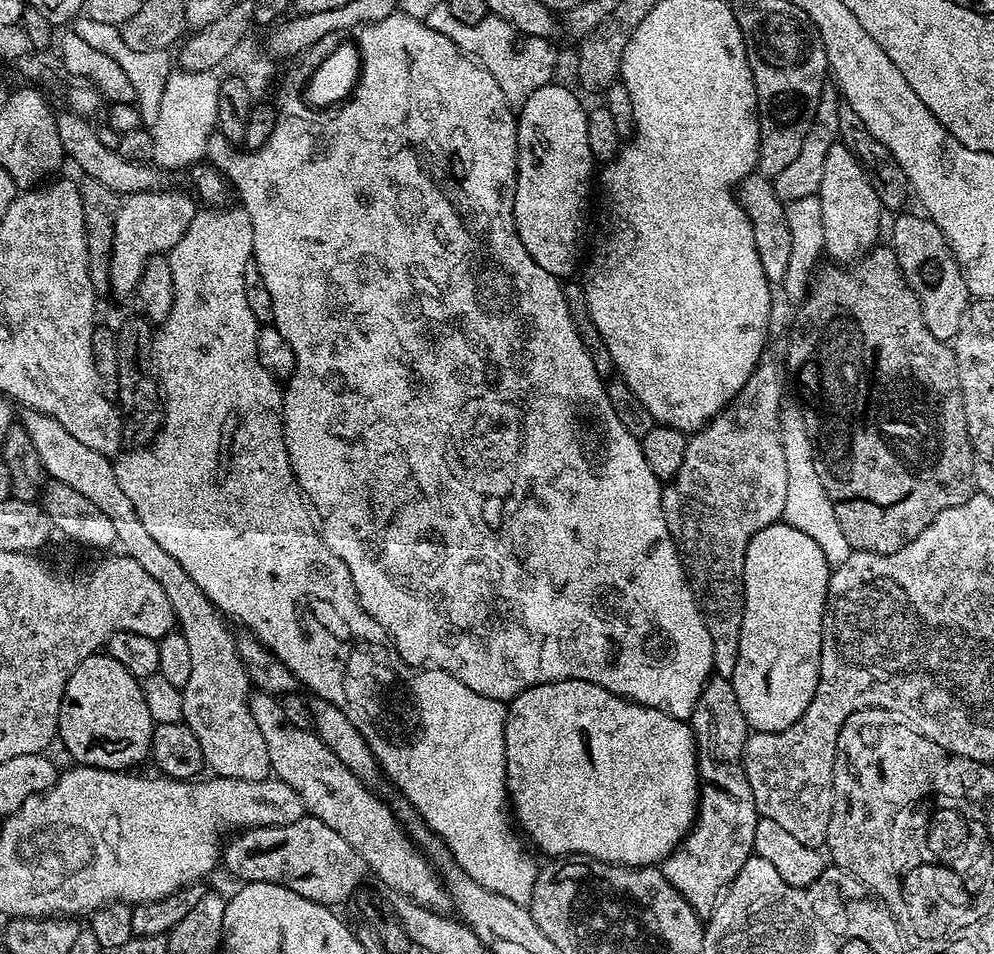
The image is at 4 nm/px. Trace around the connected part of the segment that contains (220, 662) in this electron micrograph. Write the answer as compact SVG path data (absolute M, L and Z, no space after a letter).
M24 408L19 413L18 423L30 434L30 442L34 442L34 450L40 459L41 469L45 473L52 475L51 479L57 484L68 484L70 490L78 490L82 498L94 502L106 518L114 525L114 534L116 535L116 544L119 551L125 556L134 558L162 590L166 590L166 598L170 598L170 606L174 606L174 614L178 630L186 638L186 646L190 646L190 679L182 689L182 714L184 715L183 723L194 730L194 738L198 738L198 743L202 745L202 754L204 763L217 776L224 776L227 780L267 780L272 772L272 763L270 762L270 750L266 746L265 740L262 739L262 730L258 730L258 722L254 722L254 714L250 703L250 681L248 672L244 669L244 664L240 660L240 655L236 649L237 639L232 636L228 630L225 617L206 598L206 594L196 585L194 578L182 570L182 565L162 550L158 546L156 539L150 535L146 526L138 518L138 513L134 510L134 505L130 503L130 498L126 498L126 493L122 491L122 486L118 486L116 477L117 465L109 457L102 455L98 450L90 450L90 446L78 442L62 422L58 422L53 416L42 414L33 408Z

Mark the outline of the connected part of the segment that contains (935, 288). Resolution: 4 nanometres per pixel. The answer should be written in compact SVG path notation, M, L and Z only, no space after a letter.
M927 215L920 216L900 216L892 224L892 241L890 247L895 252L902 274L906 282L914 290L918 302L922 306L922 318L926 318L926 326L930 329L930 334L934 338L951 342L956 339L958 330L964 321L964 315L968 312L970 303L970 293L964 281L964 272L960 269L960 264L948 244L947 238L938 230L938 226Z

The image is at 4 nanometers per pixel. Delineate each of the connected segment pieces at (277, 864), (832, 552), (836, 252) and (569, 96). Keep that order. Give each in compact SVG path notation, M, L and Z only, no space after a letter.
M311 814L289 824L246 828L233 836L236 837L229 844L227 841L223 845L222 864L240 882L270 882L286 886L294 894L310 898L310 902L337 906L343 900L351 901L365 883L364 876L369 875L362 854L338 830L330 830L326 822Z
M785 407L781 411L780 433L782 450L786 454L786 506L783 523L807 534L822 549L822 554L826 554L828 565L846 562L846 558L850 558L854 550L850 542L846 542L846 534L842 534L842 526L838 526L838 517L834 515L834 506L822 486L822 478L818 478L816 452L812 449L812 439L808 437L804 414L799 407Z
M837 142L830 147L818 195L822 202L824 250L833 261L859 260L864 253L872 251L879 241L876 239L880 236L882 209L876 190L877 185L849 145Z
M553 82L543 84L538 90L534 90L534 94L530 94L524 99L523 104L518 108L518 119L516 121L516 189L514 190L514 222L518 230L518 238L522 238L522 246L526 246L526 254L530 254L530 258L534 258L534 262L538 262L538 266L542 266L542 270L546 270L546 274L554 274L558 278L564 276L577 275L578 265L581 263L582 257L586 252L586 240L584 244L584 235L588 232L588 195L594 192L594 172L592 176L592 167L594 161L592 151L590 150L590 138L586 138L586 122L588 121L588 113L585 105L580 105L580 100L567 88L564 84Z

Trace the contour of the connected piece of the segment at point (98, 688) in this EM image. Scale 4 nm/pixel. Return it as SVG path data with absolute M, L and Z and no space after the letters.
M97 654L90 658L82 658L70 674L70 682L66 682L66 690L62 694L60 713L58 714L58 740L73 756L77 765L89 764L91 768L111 768L113 770L132 770L140 759L147 757L152 750L152 729L150 709L146 707L146 698L141 681L137 680L122 662L113 656Z

